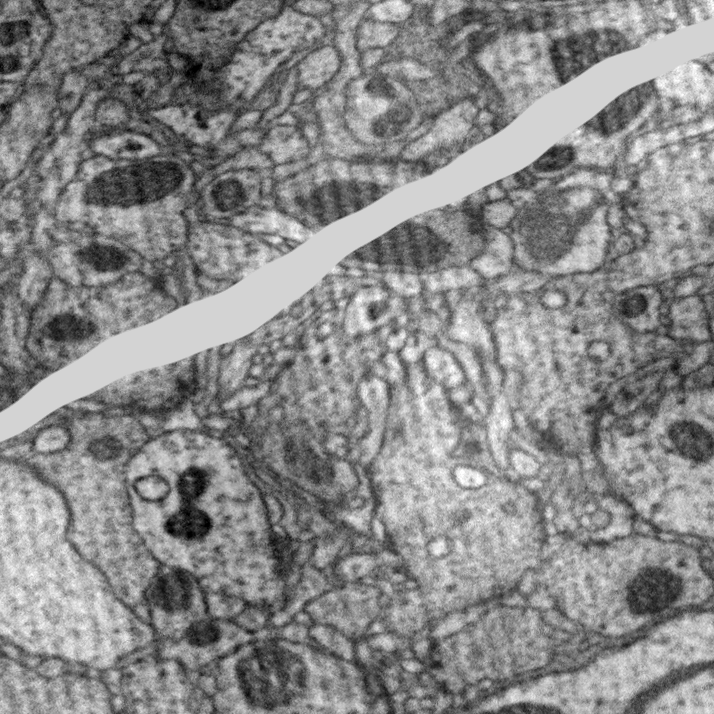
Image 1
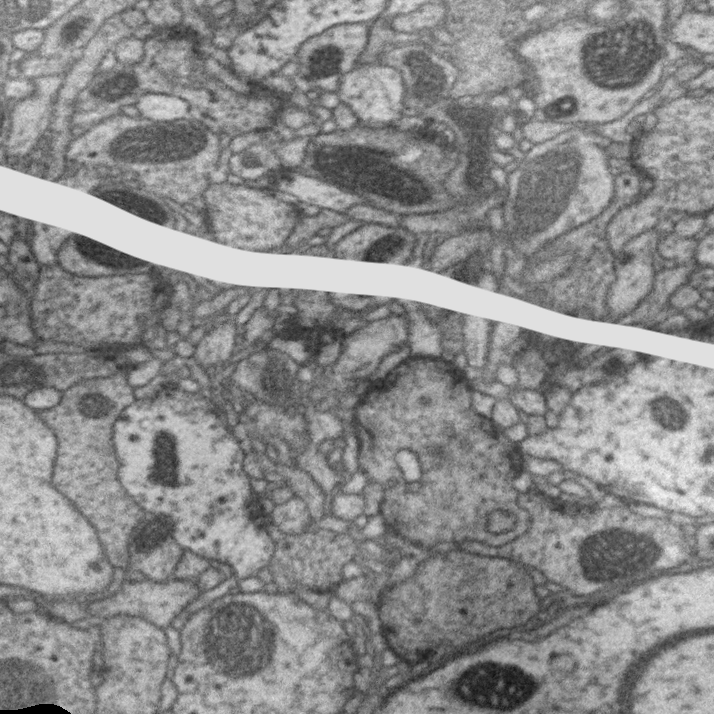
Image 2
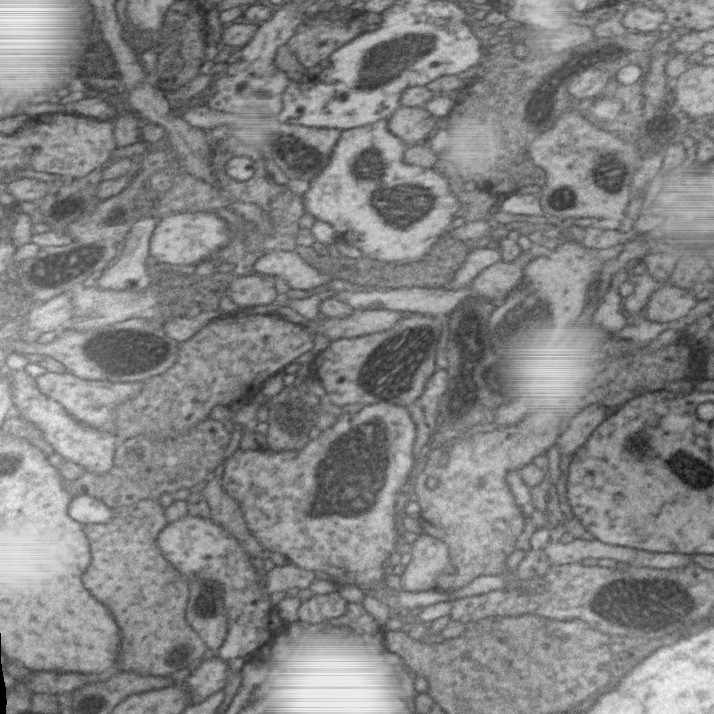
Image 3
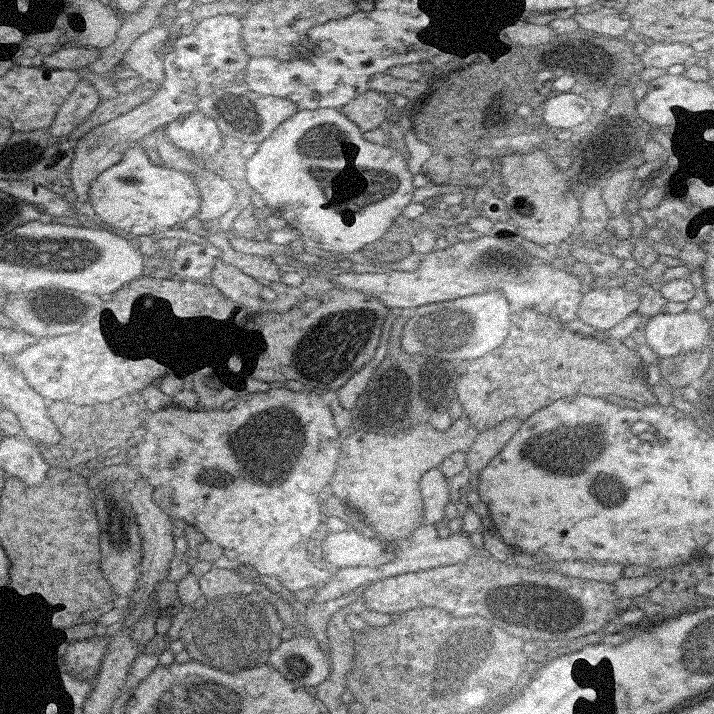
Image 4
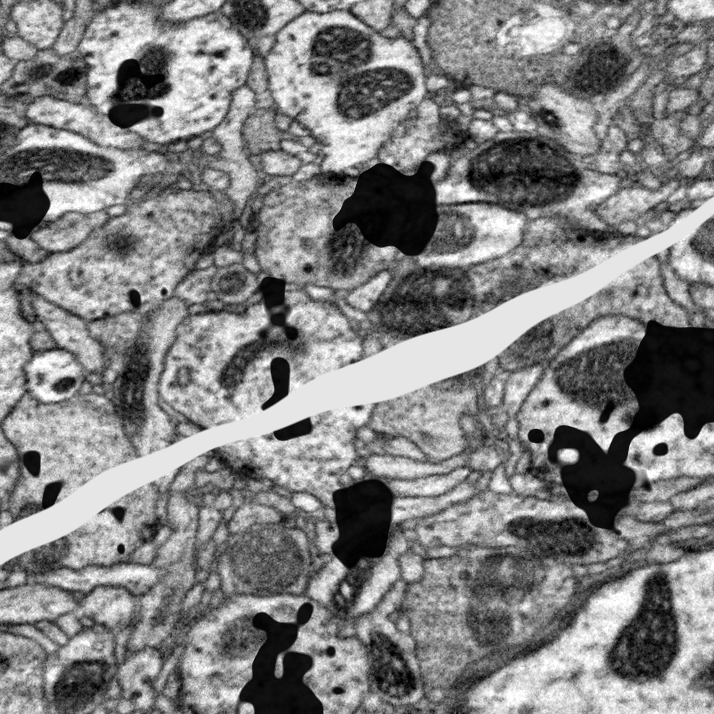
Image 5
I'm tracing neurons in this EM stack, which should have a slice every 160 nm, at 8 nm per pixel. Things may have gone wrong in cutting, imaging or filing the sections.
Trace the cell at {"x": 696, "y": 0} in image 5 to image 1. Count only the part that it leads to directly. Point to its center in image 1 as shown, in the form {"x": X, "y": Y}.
{"x": 686, "y": 82}

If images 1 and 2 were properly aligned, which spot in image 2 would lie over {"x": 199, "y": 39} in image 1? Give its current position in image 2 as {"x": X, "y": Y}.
{"x": 229, "y": 0}

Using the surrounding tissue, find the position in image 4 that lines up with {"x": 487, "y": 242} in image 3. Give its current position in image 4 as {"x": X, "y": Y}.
{"x": 434, "y": 234}

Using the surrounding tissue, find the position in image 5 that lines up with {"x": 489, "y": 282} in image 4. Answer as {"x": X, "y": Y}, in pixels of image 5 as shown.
{"x": 510, "y": 183}

